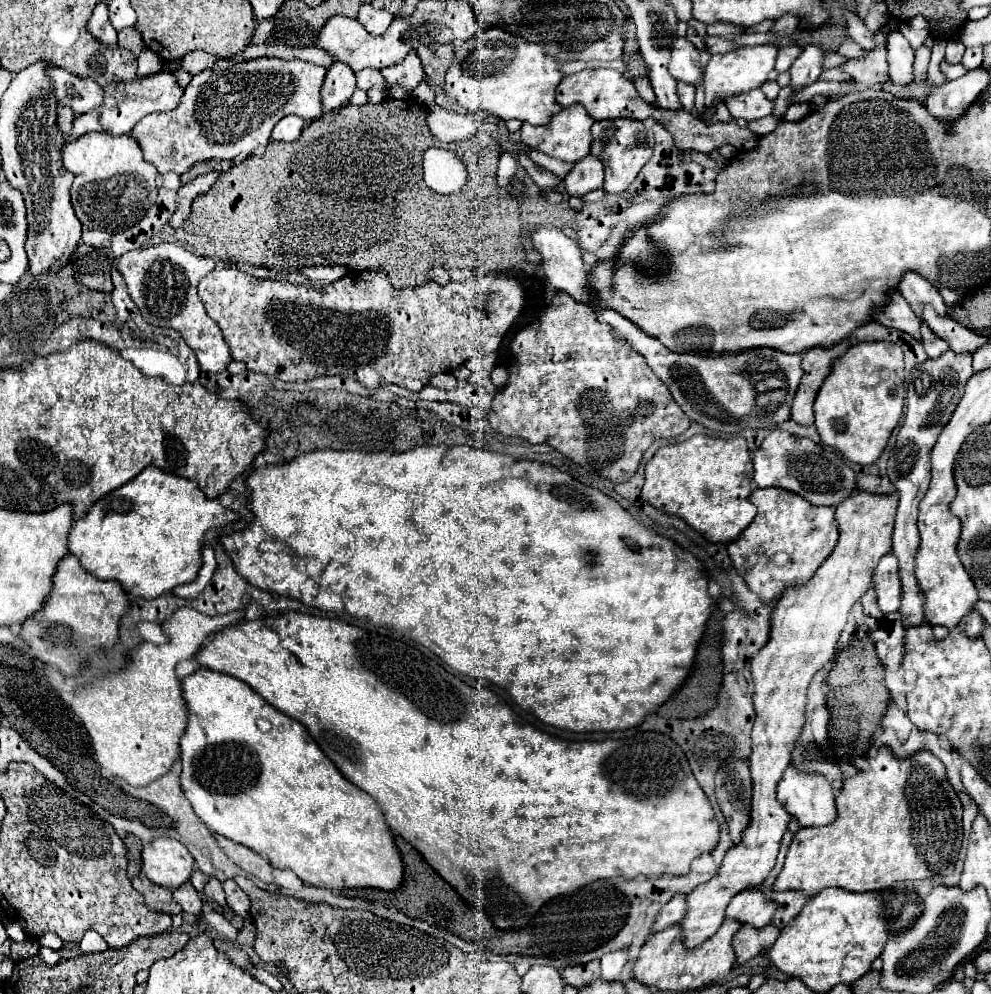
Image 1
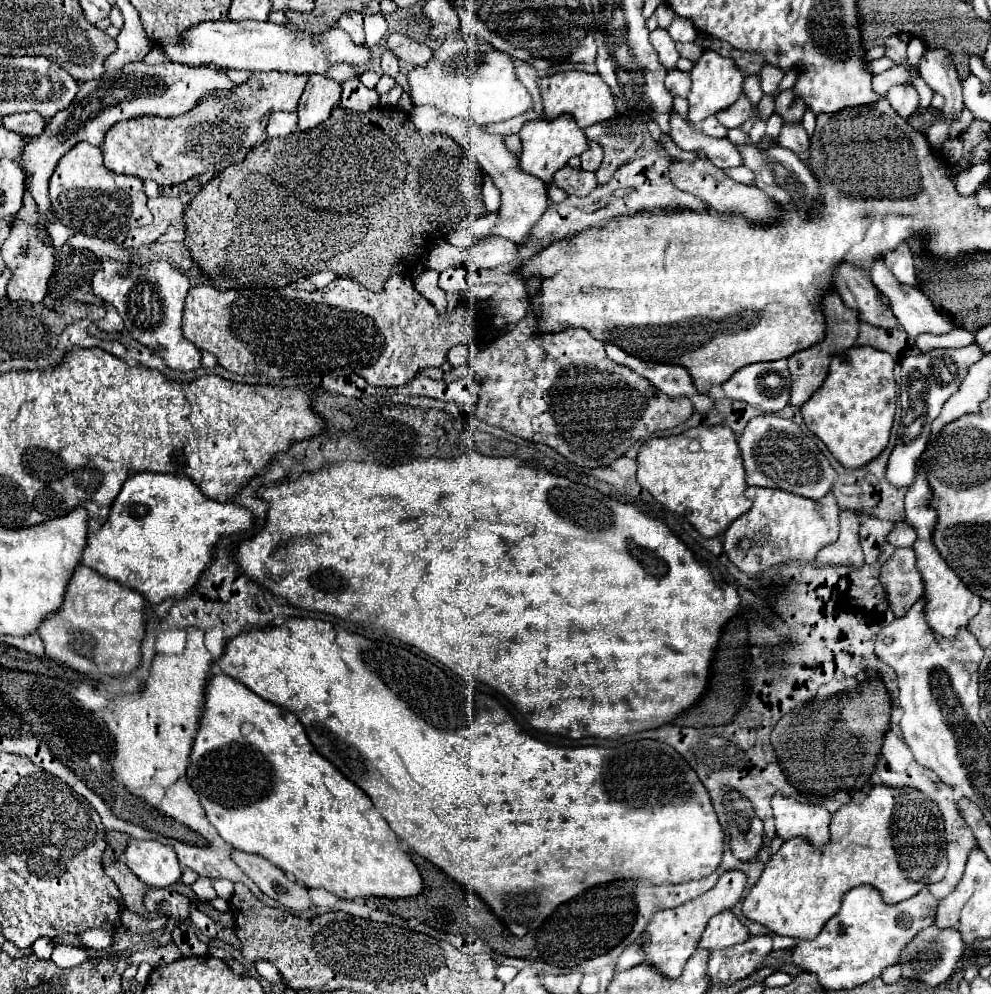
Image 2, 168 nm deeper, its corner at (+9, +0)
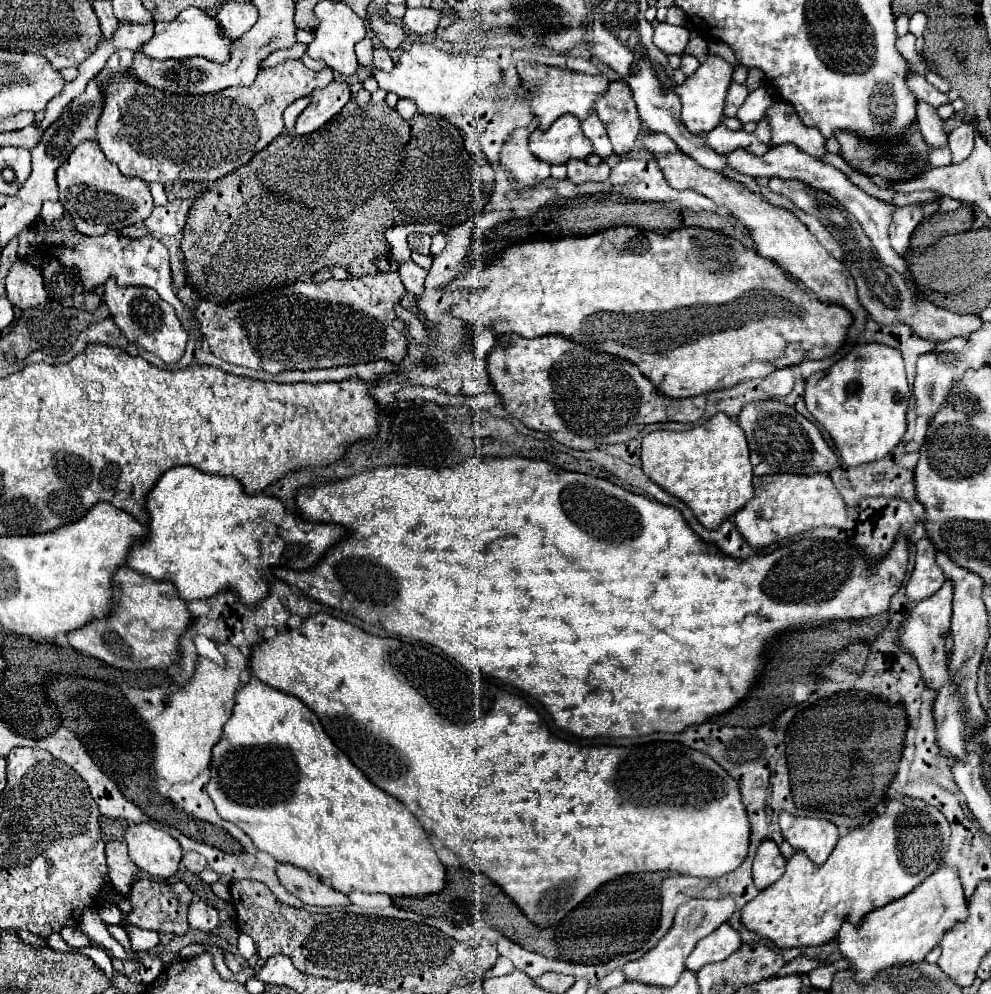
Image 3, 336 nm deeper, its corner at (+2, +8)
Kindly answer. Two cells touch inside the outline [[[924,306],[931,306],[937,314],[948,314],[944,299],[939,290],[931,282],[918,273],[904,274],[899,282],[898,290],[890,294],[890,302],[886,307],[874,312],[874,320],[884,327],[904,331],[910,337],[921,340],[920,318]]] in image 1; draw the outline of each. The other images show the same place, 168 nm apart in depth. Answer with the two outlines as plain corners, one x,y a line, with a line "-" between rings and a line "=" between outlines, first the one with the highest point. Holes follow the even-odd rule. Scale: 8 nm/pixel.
918,273
904,274
903,280
899,282
898,290
917,316
920,316
924,306
931,306
937,314
948,314
949,309
945,306
939,290
=
899,290
891,292
888,305
876,310
873,317
884,327
904,331
910,337
921,340
920,327
923,321
920,316
915,315
913,308
907,304

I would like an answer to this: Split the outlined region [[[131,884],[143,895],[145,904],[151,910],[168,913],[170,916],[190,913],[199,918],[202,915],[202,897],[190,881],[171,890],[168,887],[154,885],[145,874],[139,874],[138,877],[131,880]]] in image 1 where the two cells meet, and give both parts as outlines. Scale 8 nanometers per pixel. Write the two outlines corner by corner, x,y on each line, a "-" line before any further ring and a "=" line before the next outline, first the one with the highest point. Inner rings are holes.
139,874
138,877
132,879
131,884
143,895
145,904
151,910
168,913
170,916
184,913
183,908
173,901
172,890
154,885
145,874
=
186,881
180,887
172,890
173,901
178,903
180,908
183,908
184,913
190,913
199,918
202,915
203,908
202,897
199,893
190,881

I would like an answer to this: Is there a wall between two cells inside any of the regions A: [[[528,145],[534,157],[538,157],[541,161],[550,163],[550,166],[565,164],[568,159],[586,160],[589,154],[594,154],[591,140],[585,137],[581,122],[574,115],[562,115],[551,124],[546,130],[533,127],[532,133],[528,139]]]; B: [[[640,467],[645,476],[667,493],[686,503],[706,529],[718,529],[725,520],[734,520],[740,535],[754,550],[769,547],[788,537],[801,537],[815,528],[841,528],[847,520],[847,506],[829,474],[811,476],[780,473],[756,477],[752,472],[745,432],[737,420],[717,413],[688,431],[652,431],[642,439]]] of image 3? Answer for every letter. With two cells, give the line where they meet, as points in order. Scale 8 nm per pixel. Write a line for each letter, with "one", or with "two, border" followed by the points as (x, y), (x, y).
A: one
B: two, border (754, 476), (751, 480), (754, 494), (733, 518)

